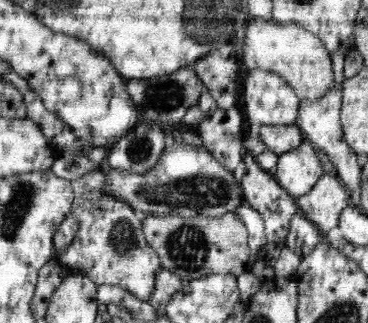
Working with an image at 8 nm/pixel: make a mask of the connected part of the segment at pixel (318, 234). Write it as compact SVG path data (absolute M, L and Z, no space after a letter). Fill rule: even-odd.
M300 211L291 217L287 239L283 246L293 250L299 257L303 258L320 242L323 233L312 224Z

